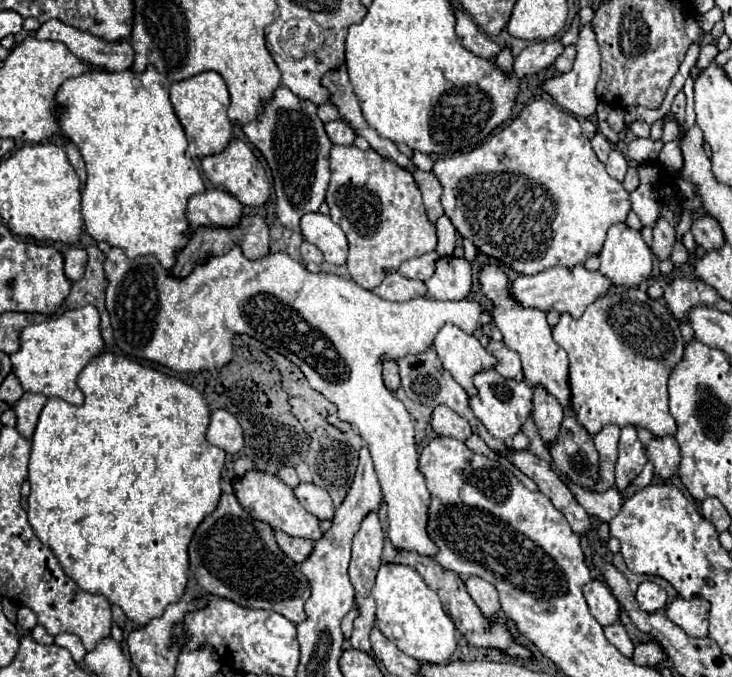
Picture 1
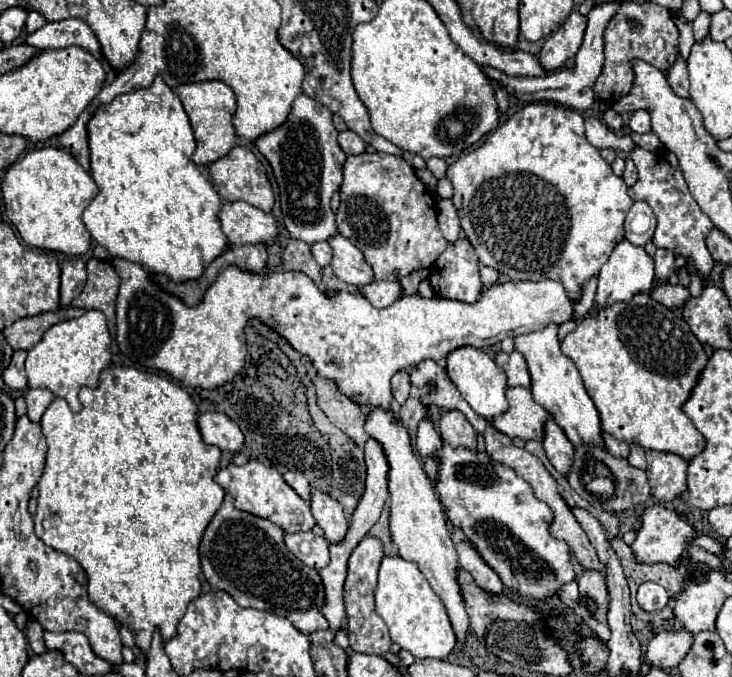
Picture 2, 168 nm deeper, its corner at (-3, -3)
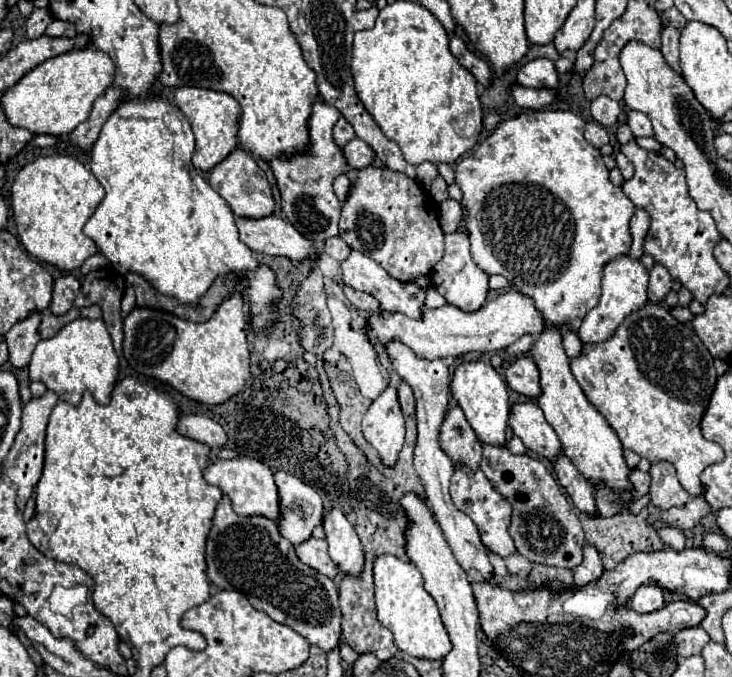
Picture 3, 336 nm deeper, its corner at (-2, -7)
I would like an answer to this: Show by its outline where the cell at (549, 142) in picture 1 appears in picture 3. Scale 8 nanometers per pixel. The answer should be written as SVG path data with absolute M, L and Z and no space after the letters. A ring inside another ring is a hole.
M532 110L524 112L516 118L510 118L506 122L500 122L496 130L466 158L462 158L456 166L454 180L462 190L462 208L464 208L464 220L466 220L466 230L470 236L472 244L472 258L474 262L486 272L486 274L500 274L508 278L508 282L522 294L530 296L534 300L534 306L540 310L540 314L552 322L554 326L562 326L570 320L584 318L600 298L600 280L602 280L602 270L606 262L618 258L618 254L628 254L632 238L628 230L628 222L636 210L636 206L626 198L620 186L614 186L608 178L608 168L602 162L600 150L594 148L584 140L584 120L578 118L576 114L568 110Z

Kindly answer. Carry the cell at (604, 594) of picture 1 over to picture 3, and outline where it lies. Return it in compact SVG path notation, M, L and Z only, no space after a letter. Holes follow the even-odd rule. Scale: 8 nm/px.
M584 546L584 562L574 568L574 576L576 576L576 586L582 588L590 582L596 582L600 576L602 576L604 568L602 568L602 562L600 562L600 554L598 550L594 550L594 546Z

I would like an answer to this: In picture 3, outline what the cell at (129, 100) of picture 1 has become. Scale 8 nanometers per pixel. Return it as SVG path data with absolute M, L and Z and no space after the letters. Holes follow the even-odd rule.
M154 96L148 100L122 102L102 126L102 132L92 148L90 170L104 186L106 198L94 210L84 226L84 234L92 238L98 250L120 272L136 272L144 276L158 292L176 296L180 302L194 304L210 288L216 276L226 272L238 272L248 280L248 288L242 294L248 298L254 330L262 332L264 326L274 320L272 304L280 298L280 290L274 284L274 272L268 266L260 266L246 244L238 240L234 214L226 200L212 190L212 186L194 170L190 158L194 154L194 134L188 118L172 106L166 98Z

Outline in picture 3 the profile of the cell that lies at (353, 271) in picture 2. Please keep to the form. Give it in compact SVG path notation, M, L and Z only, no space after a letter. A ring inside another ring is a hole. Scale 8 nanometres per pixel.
M352 250L350 256L340 264L342 268L342 282L354 290L362 290L372 294L374 298L378 298L382 310L390 310L390 312L402 312L410 318L420 318L420 306L424 304L426 292L422 288L418 288L414 282L400 282L388 276L388 272L384 268L380 268L372 258L368 258L366 254Z

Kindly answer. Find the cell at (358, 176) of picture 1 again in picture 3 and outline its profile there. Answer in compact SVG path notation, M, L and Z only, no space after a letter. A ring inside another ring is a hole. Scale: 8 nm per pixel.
M366 166L350 184L348 200L342 206L340 238L354 250L370 256L392 278L412 282L428 274L444 254L444 232L436 218L436 206L426 190L412 178L390 168Z

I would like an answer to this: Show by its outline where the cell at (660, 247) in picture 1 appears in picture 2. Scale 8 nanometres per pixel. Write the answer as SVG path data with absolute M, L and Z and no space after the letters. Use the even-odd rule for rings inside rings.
M659 248L655 252L653 260L655 260L655 278L661 280L661 282L665 282L675 272L675 266L673 266L675 264L675 254L671 250Z

